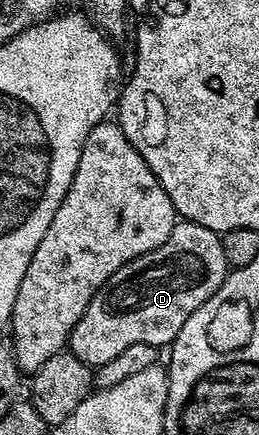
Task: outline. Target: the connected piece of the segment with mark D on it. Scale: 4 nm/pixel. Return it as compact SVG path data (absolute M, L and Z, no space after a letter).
M177 222L158 249L139 255L134 261L122 265L114 277L94 293L82 321L74 325L68 339L67 350L78 361L90 368L106 365L130 345L154 345L159 348L172 344L182 325L222 285L229 273L222 238L206 225Z

